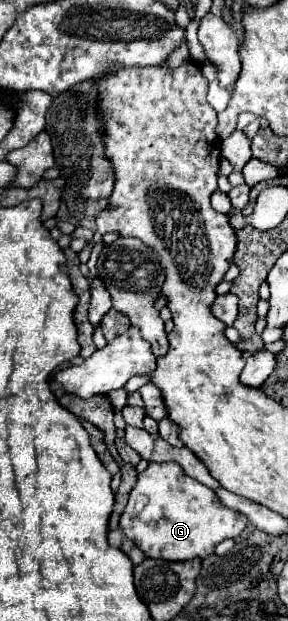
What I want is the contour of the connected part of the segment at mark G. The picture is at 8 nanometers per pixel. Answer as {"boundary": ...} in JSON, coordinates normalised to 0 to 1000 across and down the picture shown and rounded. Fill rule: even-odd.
{"boundary":[[[517,746],[517,752],[476,765],[476,778],[448,794],[448,810],[420,829],[413,845],[427,849],[434,865],[469,871],[469,878],[524,900],[573,900],[573,903],[656,903],[656,900],[712,900],[740,894],[747,881],[774,868],[816,868],[837,862],[858,849],[858,833],[802,823],[767,810],[767,804],[747,797],[740,787],[684,778],[677,771],[656,771],[642,762],[628,762],[628,752],[615,746]]]}

